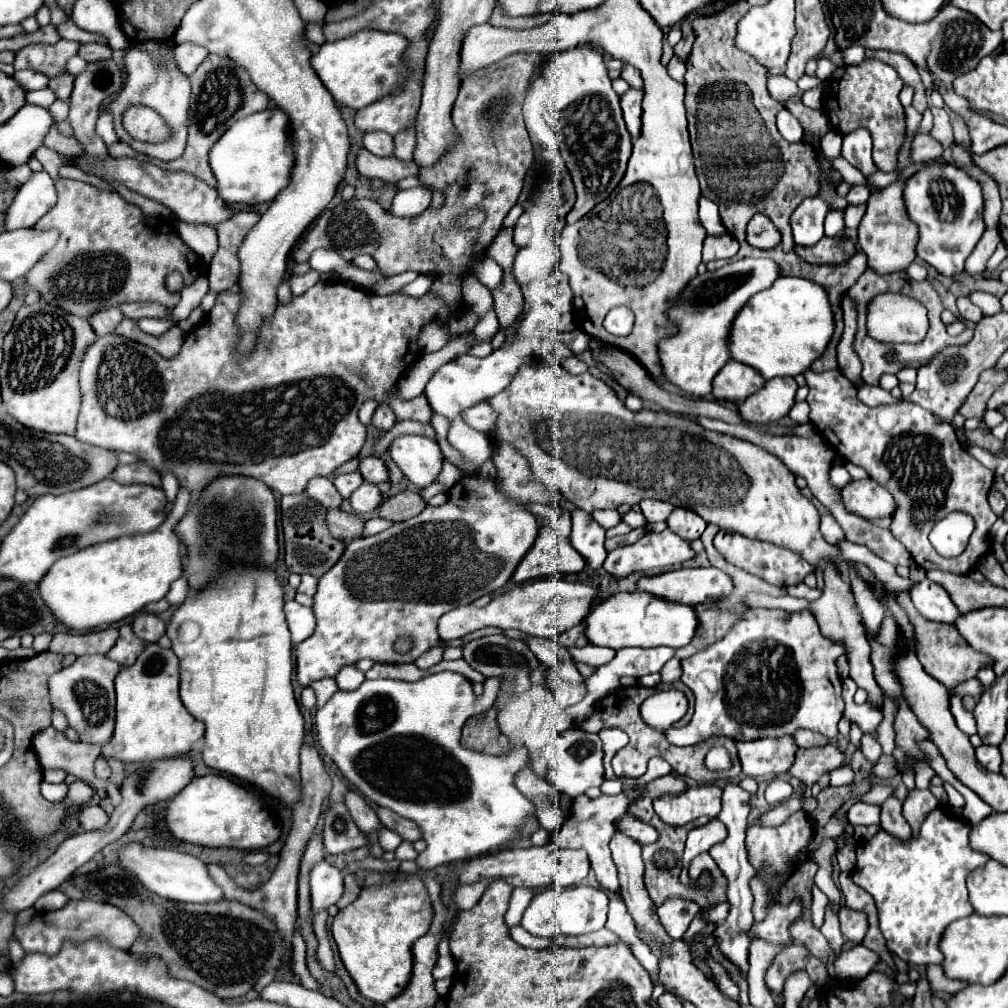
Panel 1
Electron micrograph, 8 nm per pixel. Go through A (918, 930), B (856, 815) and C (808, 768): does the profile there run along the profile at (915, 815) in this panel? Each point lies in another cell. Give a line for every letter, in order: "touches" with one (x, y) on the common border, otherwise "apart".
A: touches (925, 817)
B: apart
C: apart

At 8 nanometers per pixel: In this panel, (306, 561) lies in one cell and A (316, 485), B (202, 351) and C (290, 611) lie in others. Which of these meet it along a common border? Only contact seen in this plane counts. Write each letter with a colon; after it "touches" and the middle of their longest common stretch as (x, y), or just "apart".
A: touches (315, 500)
B: touches (293, 493)
C: apart

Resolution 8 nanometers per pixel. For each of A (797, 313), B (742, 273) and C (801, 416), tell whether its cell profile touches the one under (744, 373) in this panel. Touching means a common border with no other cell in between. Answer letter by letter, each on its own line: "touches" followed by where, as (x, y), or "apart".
A: touches (750, 366)
B: touches (716, 374)
C: apart

